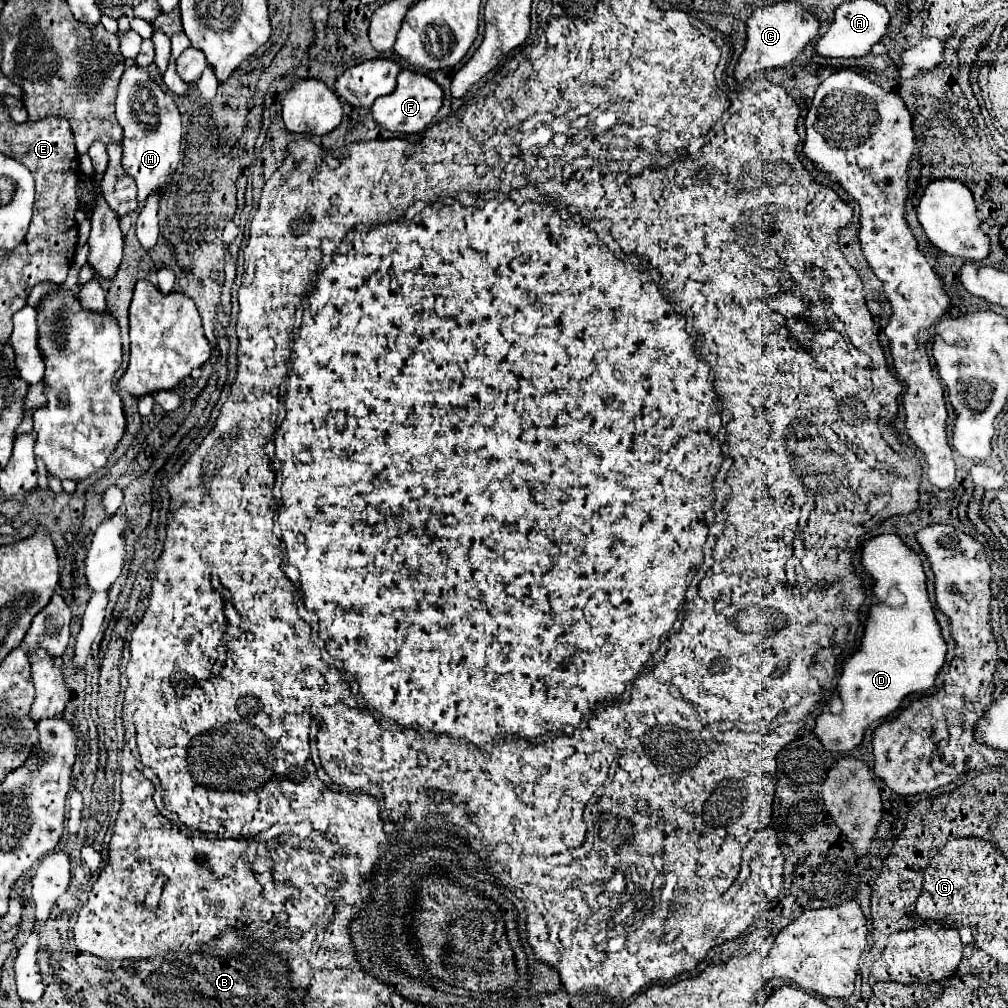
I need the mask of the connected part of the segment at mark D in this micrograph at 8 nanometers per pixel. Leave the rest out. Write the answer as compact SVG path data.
M880 534L864 542L862 566L874 578L878 602L870 608L858 652L842 666L838 692L844 710L840 714L824 710L814 728L824 748L832 752L850 752L862 742L866 728L892 714L908 694L934 688L948 654L948 644L942 638L942 628L926 592L920 556L898 534Z

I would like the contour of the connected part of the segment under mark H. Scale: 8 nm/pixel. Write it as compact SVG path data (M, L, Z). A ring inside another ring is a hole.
M132 62L120 80L116 118L124 128L122 166L126 174L136 180L138 200L144 202L150 192L162 190L170 184L174 170L180 164L180 112L174 98L150 78L148 70Z

